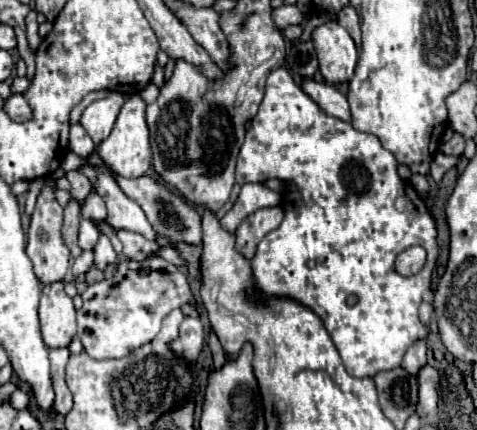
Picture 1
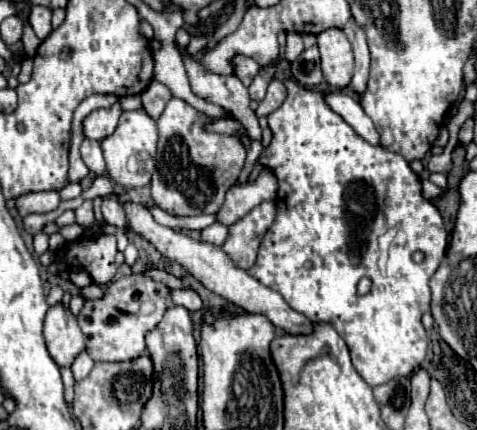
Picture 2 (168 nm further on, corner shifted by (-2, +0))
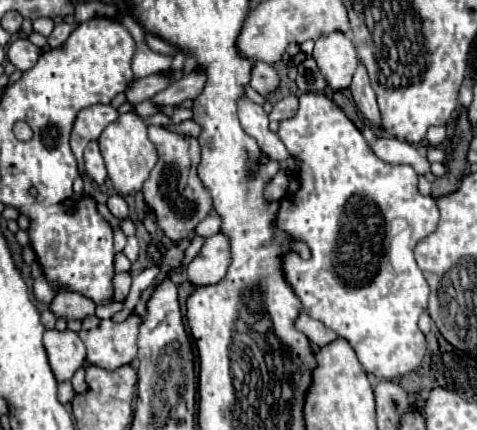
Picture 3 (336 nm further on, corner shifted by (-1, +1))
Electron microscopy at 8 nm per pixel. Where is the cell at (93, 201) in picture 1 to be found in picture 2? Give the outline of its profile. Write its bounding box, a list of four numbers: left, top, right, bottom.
[102,195,128,227]

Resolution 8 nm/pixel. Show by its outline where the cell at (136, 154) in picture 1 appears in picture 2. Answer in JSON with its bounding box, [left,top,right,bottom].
[102,109,158,189]

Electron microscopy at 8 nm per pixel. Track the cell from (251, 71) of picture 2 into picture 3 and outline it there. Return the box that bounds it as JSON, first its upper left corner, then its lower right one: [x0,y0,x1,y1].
[249,62,279,96]

